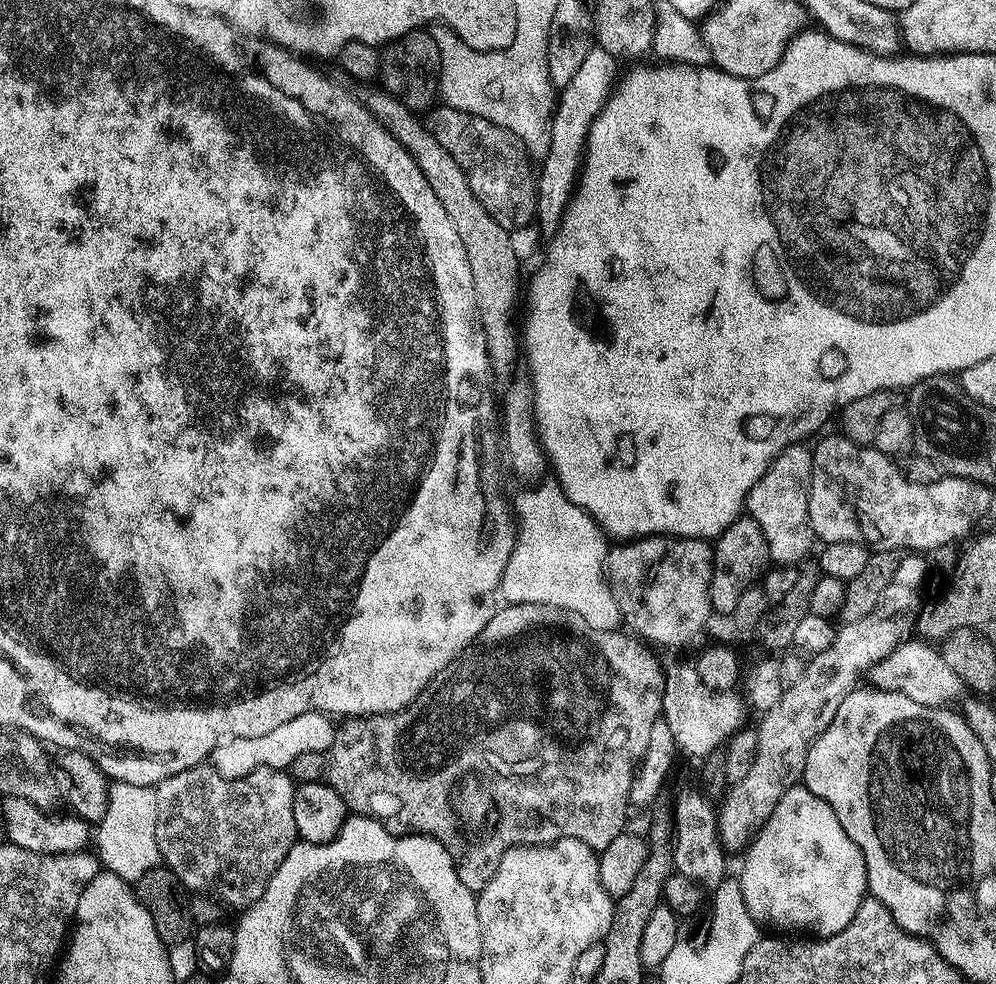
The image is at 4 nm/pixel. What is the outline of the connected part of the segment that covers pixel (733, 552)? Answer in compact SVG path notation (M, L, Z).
M742 514L727 530L720 536L717 536L712 549L712 577L710 578L710 602L712 603L713 613L718 617L731 617L732 611L738 603L738 598L750 590L763 577L764 573L769 571L770 557L768 554L768 543L766 534L762 534L762 526L747 514Z

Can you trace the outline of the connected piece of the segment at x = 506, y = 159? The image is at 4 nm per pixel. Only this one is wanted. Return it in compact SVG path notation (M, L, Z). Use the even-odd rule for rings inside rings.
M436 106L427 116L427 128L438 140L442 150L446 150L446 154L450 154L450 158L454 158L458 166L462 166L462 174L466 174L470 190L474 190L490 218L494 218L498 226L509 230L527 229L531 225L528 223L531 220L533 223L537 215L538 184L534 179L533 161L524 148L524 143L514 134L510 134L510 130L486 118L478 118L469 112L459 112L457 108Z

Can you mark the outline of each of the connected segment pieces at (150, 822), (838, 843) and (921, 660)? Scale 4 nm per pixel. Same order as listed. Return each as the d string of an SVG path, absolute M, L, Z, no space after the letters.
M119 782L113 783L108 792L108 809L106 814L102 817L99 817L98 824L100 824L100 829L95 829L94 832L94 848L96 844L95 851L98 853L98 859L105 869L114 874L118 874L129 882L137 882L143 878L144 875L152 868L157 867L161 863L160 851L158 850L158 842L156 841L156 793L151 787L143 788L137 784L122 784Z
M803 786L785 790L778 806L774 806L774 814L760 827L743 856L744 869L738 873L738 879L746 910L757 925L785 928L788 934L811 934L816 938L833 936L850 926L850 918L858 914L858 906L866 899L868 875L862 850L858 850L846 830L842 830L838 818L834 818L834 810Z
M909 638L889 654L882 662L875 665L870 673L871 687L881 688L887 692L901 692L906 698L914 698L914 702L922 702L927 708L943 709L952 706L962 693L960 679L946 666L943 651L936 652L931 643L920 638Z

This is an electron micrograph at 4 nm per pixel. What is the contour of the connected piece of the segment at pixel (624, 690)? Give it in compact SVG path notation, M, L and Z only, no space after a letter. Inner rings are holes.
M504 604L497 607L490 622L486 622L475 642L456 659L455 664L435 676L414 702L386 716L347 717L339 725L336 741L330 747L318 754L301 754L299 758L294 758L290 775L293 781L300 784L322 782L338 790L349 813L377 820L393 836L429 836L436 840L450 854L458 870L458 878L462 878L462 886L479 894L486 882L494 878L494 870L498 870L502 854L517 848L519 844L552 844L562 838L578 838L586 842L586 846L599 850L610 846L610 842L614 842L614 838L625 831L627 824L624 823L630 813L628 795L634 771L644 757L646 742L650 742L650 730L654 730L664 710L666 675L660 669L659 658L651 651L655 652L647 643L627 631L594 630L588 627L583 618L573 616L558 606Z

